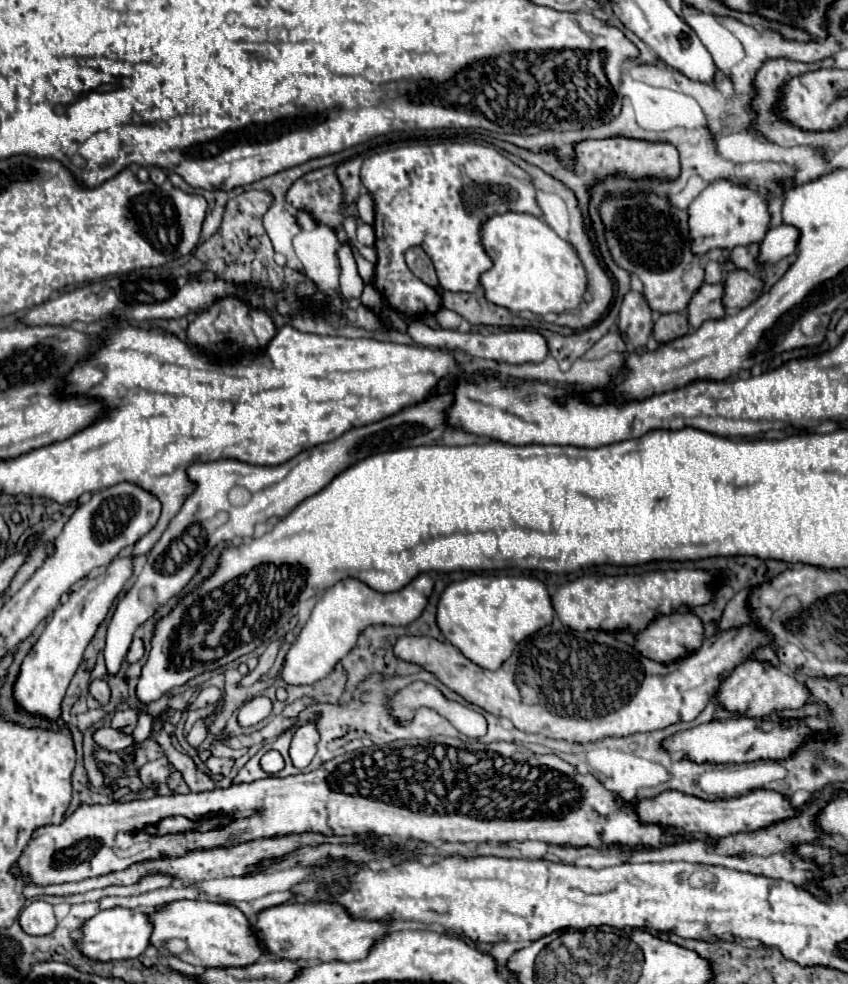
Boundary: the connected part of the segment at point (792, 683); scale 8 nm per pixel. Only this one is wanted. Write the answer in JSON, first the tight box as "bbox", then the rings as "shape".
{"bbox":[718,660,808,720],"shape":[[[746,660],[734,668],[734,672],[718,688],[718,706],[740,716],[764,718],[768,720],[770,712],[780,712],[786,708],[802,708],[808,702],[808,690],[794,676],[776,670],[768,662]]]}

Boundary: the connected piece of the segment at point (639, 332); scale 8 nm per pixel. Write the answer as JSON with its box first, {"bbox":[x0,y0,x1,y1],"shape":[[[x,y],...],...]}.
{"bbox":[618,292,652,348],"shape":[[[628,292],[620,306],[618,316],[618,328],[622,334],[622,340],[626,344],[632,344],[634,348],[646,346],[648,336],[652,334],[652,310],[646,304],[646,298],[640,292]]]}

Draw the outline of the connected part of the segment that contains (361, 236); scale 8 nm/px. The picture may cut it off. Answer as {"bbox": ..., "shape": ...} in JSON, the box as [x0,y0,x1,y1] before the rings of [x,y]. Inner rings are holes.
{"bbox":[356,224,374,246],"shape":[[[358,224],[356,240],[364,246],[374,246],[374,228],[368,226],[368,224]]]}

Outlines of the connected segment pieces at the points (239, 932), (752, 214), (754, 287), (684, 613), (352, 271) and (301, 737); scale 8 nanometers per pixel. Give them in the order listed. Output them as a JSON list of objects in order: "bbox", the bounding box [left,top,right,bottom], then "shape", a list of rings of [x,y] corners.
[{"bbox":[148,900,264,968],"shape":[[[176,900],[148,914],[148,920],[152,924],[150,944],[156,948],[162,948],[162,940],[168,940],[168,938],[184,940],[188,944],[188,952],[180,954],[180,958],[194,966],[204,966],[204,968],[248,966],[248,964],[254,964],[264,954],[262,948],[258,948],[258,940],[250,936],[248,918],[232,904]]]},{"bbox":[688,180,770,254],"shape":[[[714,180],[708,184],[696,200],[688,206],[690,214],[690,240],[692,248],[698,254],[704,254],[712,248],[736,248],[752,242],[760,242],[770,226],[770,210],[766,194],[756,192],[748,186],[740,186],[730,180]]]},{"bbox":[722,270,762,308],"shape":[[[732,270],[724,278],[722,304],[726,308],[746,308],[762,294],[762,280],[746,270]]]},{"bbox":[634,610,704,664],"shape":[[[678,610],[666,616],[656,616],[642,632],[636,636],[634,648],[656,662],[668,664],[700,648],[704,626],[696,614],[690,610]]]},{"bbox":[338,246,364,298],"shape":[[[340,246],[338,262],[340,262],[340,292],[342,292],[342,296],[344,298],[360,298],[360,294],[364,290],[364,280],[358,274],[350,246]]]},{"bbox":[290,722,320,768],"shape":[[[306,722],[304,726],[296,728],[290,744],[290,758],[296,768],[306,768],[310,764],[310,760],[316,754],[318,740],[320,740],[320,734],[314,722]]]}]

